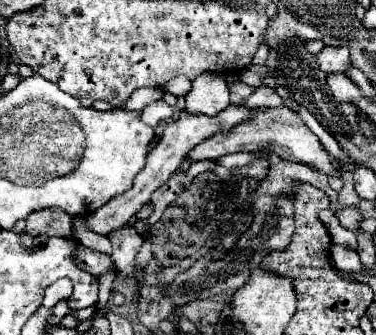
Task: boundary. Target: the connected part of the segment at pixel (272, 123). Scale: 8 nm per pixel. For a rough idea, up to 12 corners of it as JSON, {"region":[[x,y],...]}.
{"region":[[285,106],[215,134],[191,162],[271,150],[283,160],[341,176],[319,138]]}

